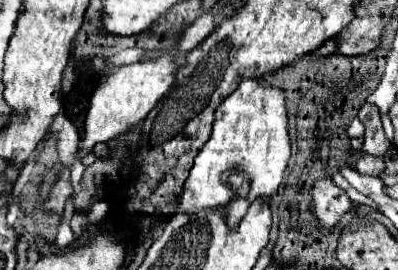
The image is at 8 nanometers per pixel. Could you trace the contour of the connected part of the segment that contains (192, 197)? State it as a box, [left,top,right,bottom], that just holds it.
[179,81,291,231]

